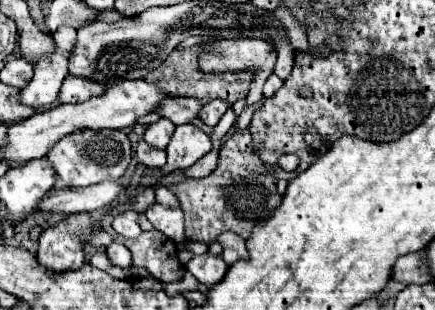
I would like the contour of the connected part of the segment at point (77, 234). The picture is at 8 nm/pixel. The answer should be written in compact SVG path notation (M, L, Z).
M76 212L46 228L38 240L38 262L50 272L78 270L84 264L84 242L94 232L90 212Z

